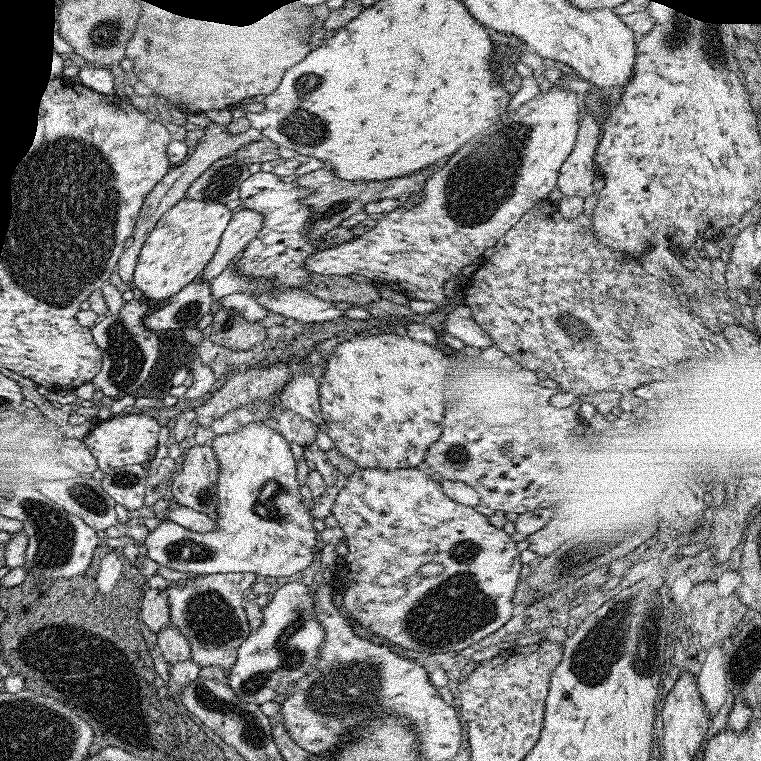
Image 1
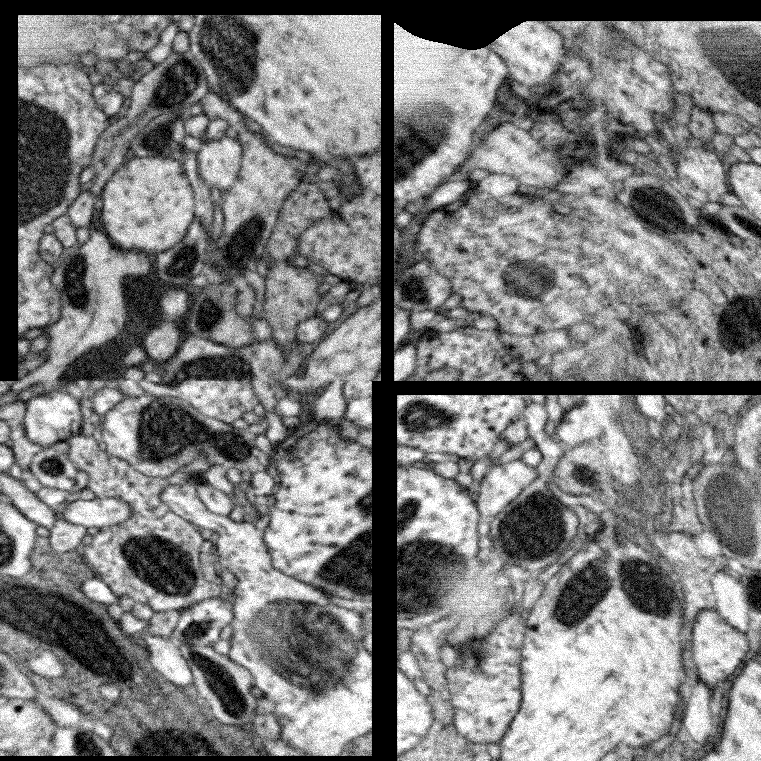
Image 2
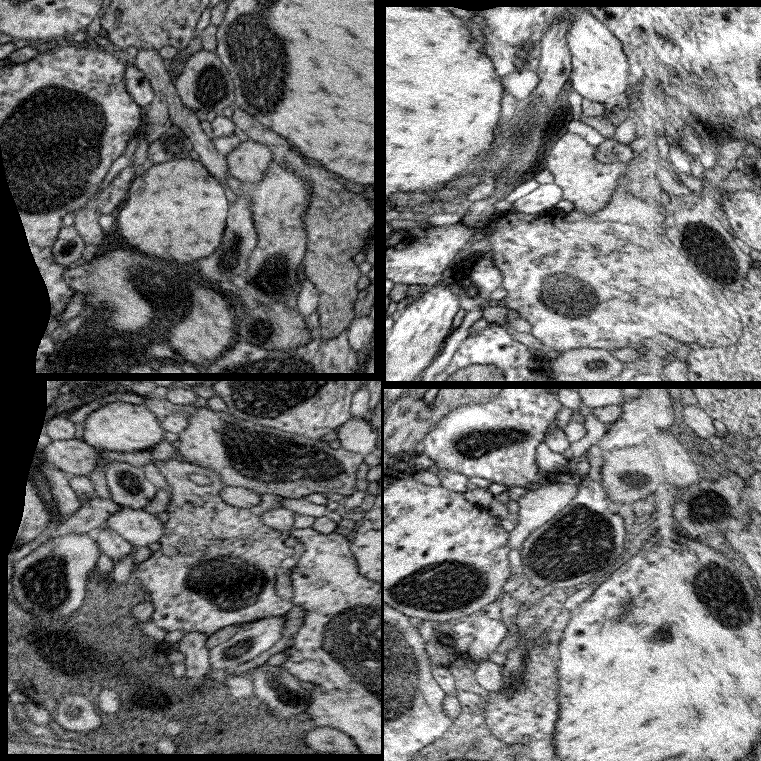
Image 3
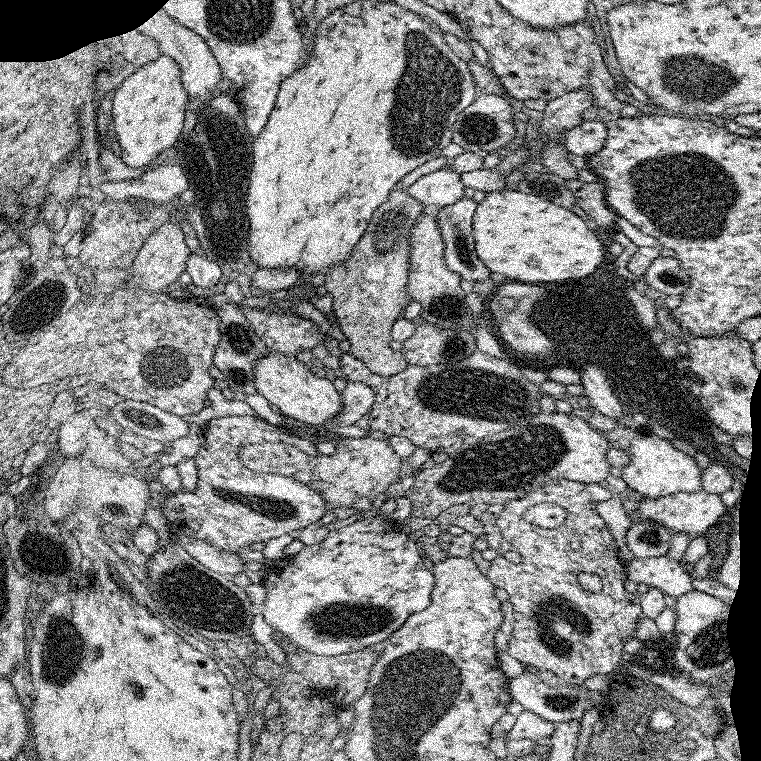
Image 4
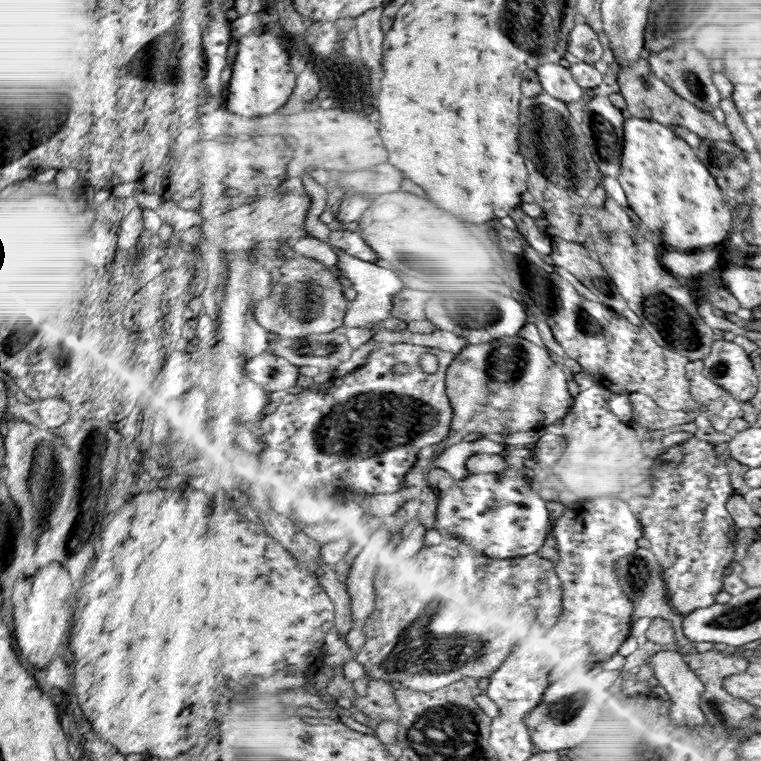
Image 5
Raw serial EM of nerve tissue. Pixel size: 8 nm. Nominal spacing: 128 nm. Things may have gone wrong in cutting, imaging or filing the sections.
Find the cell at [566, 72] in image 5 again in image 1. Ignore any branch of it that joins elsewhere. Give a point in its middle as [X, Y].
[244, 226]

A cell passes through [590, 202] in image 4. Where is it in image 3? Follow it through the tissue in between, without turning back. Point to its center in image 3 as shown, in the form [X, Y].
[107, 199]

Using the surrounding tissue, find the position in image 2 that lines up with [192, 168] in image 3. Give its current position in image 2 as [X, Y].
[162, 166]

